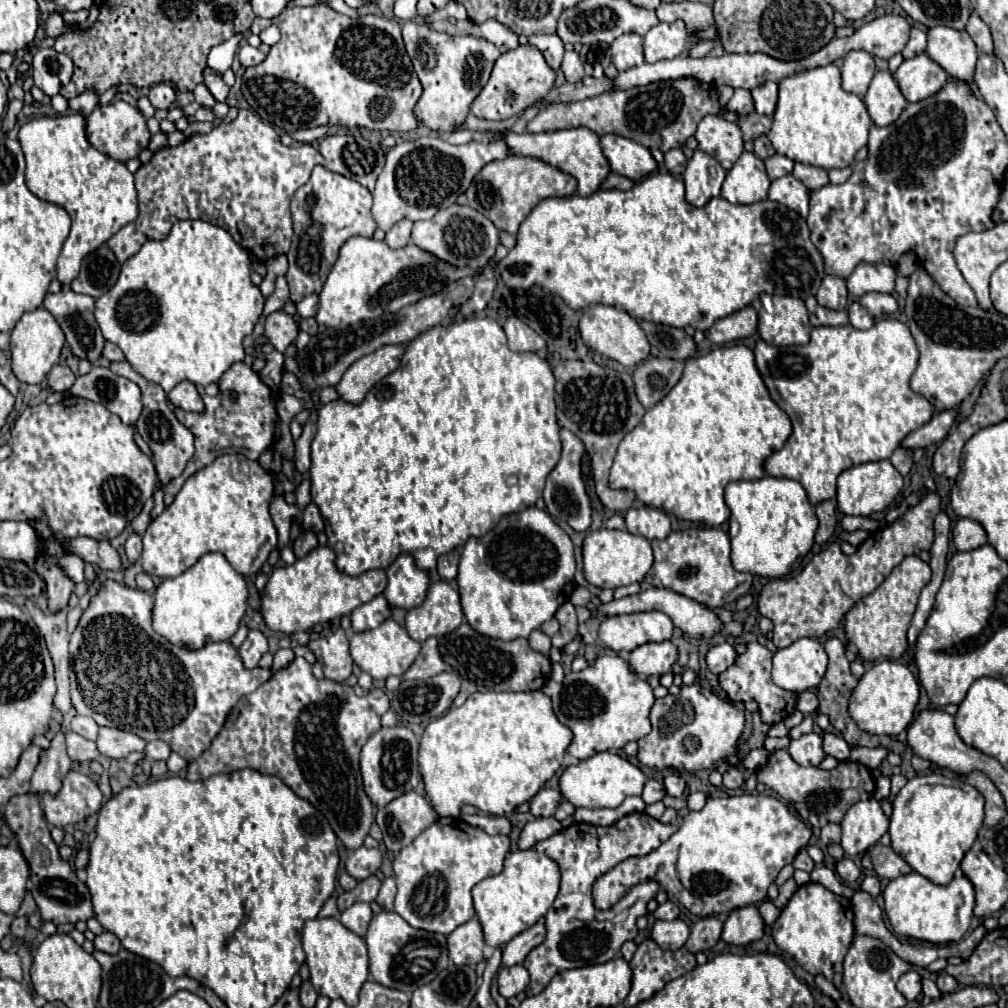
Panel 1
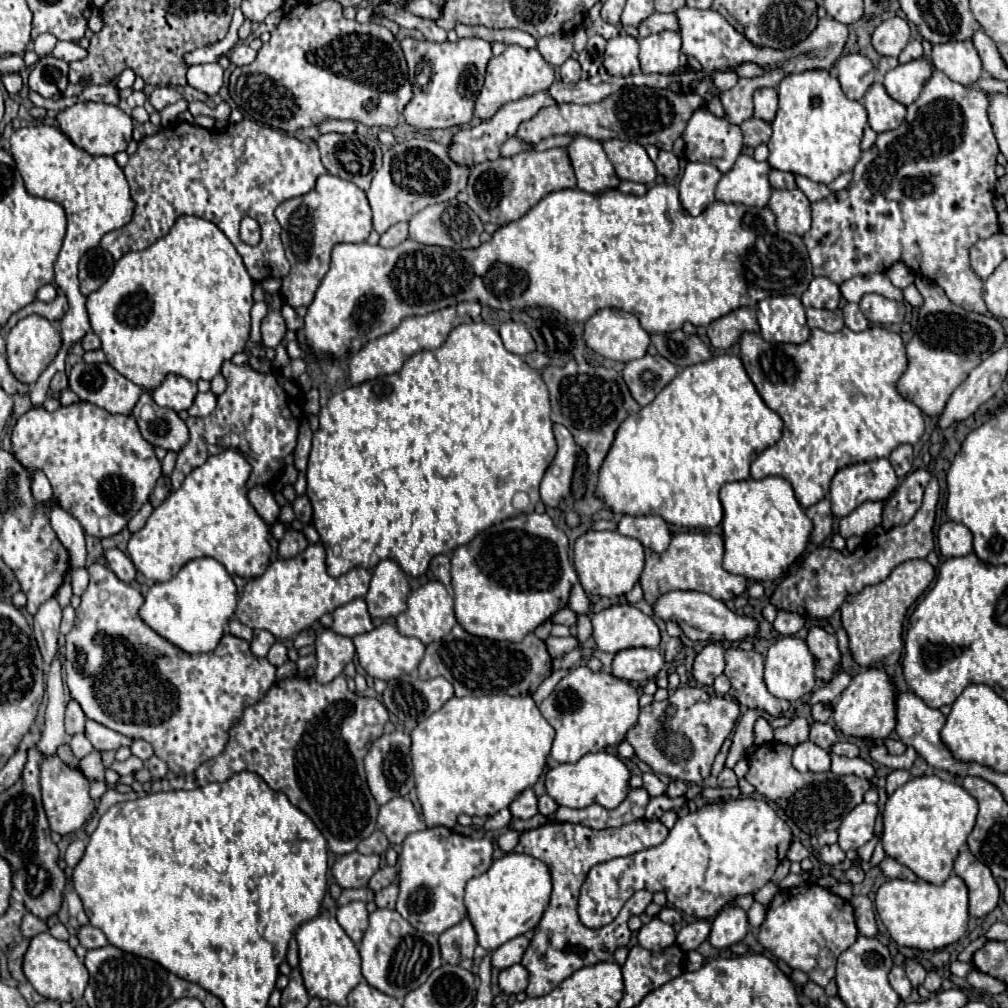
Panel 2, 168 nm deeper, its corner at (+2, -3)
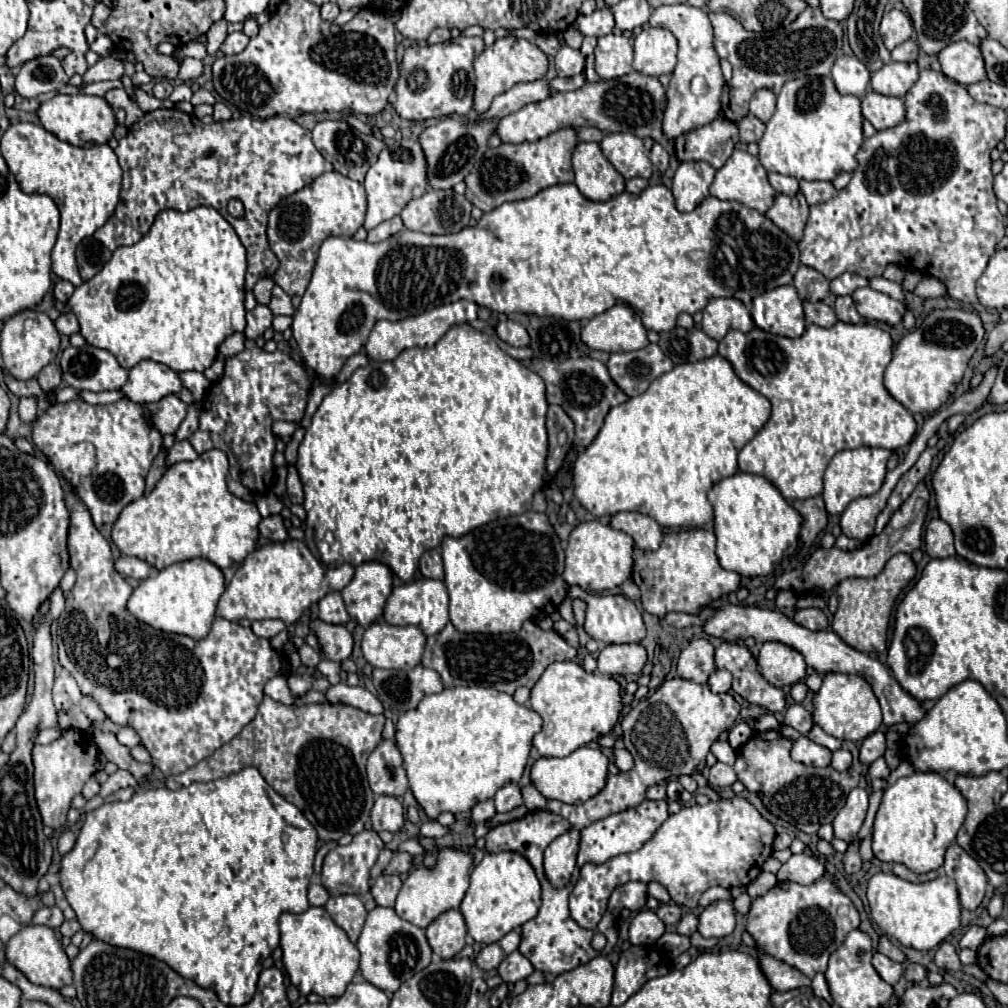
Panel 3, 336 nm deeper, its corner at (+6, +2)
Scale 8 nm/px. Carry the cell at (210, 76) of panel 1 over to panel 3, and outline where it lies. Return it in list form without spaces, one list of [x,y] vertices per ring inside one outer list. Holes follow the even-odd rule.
[[[185,57],[183,59],[181,69],[179,69],[179,79],[189,81],[193,77],[199,77],[201,73],[203,73],[203,63],[199,59],[193,59],[193,57]]]

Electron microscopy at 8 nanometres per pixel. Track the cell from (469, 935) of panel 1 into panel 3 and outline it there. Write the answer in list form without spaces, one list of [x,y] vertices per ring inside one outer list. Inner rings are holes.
[[[449,909],[441,913],[427,929],[425,929],[427,941],[433,949],[443,959],[455,957],[465,947],[465,935],[467,935],[467,925],[459,909]]]

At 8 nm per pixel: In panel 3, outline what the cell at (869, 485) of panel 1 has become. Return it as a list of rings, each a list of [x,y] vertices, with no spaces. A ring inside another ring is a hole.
[[[859,447],[859,449],[847,449],[847,451],[839,451],[827,471],[825,471],[825,487],[823,487],[823,499],[825,499],[825,507],[827,513],[831,515],[841,515],[845,511],[845,507],[857,499],[857,497],[867,497],[879,491],[879,487],[885,481],[885,473],[887,473],[887,461],[891,457],[891,451],[887,449],[873,449],[873,447]]]

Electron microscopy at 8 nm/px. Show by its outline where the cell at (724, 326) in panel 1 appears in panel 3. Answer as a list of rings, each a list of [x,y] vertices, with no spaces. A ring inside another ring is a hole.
[[[711,299],[703,309],[703,331],[711,337],[721,341],[729,329],[737,331],[751,331],[755,327],[751,313],[739,299]]]

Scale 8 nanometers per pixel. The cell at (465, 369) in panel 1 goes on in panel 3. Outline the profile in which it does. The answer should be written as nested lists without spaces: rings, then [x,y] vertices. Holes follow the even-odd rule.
[[[467,323],[451,327],[431,349],[405,349],[401,351],[393,361],[371,361],[367,367],[357,369],[351,379],[337,385],[327,393],[317,407],[311,427],[305,431],[305,437],[299,445],[297,455],[297,471],[303,483],[305,493],[305,511],[307,511],[307,529],[305,529],[305,543],[317,555],[319,561],[323,561],[327,567],[339,567],[343,563],[349,563],[353,567],[367,563],[367,561],[381,561],[385,563],[401,581],[411,581],[419,557],[423,551],[437,547],[443,537],[461,537],[469,531],[509,515],[521,515],[531,509],[531,499],[535,491],[543,489],[545,485],[545,457],[548,453],[548,434],[545,429],[545,413],[547,413],[547,401],[545,401],[545,383],[543,379],[523,367],[517,359],[503,353],[495,339],[487,333],[481,333]],[[325,531],[331,531],[335,541],[329,545],[323,537]]]

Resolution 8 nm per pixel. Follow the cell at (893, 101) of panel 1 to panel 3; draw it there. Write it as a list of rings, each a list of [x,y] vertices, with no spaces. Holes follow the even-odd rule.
[[[867,91],[867,95],[861,99],[863,117],[871,121],[871,125],[881,131],[895,127],[905,119],[905,103],[901,97],[887,97],[875,91]]]

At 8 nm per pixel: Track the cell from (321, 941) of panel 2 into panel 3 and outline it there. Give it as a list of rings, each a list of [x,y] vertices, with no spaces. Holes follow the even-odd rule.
[[[309,907],[305,913],[283,913],[279,917],[283,965],[291,983],[301,995],[317,993],[325,999],[341,997],[359,969],[359,951],[347,939],[345,931],[333,923],[323,907]]]

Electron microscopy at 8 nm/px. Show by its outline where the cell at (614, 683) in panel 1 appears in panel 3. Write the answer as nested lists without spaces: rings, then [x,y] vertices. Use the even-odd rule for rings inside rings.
[[[575,661],[551,663],[533,685],[529,701],[531,709],[543,719],[543,729],[533,737],[533,747],[541,757],[565,757],[595,741],[595,731],[597,735],[607,735],[619,721],[619,713],[623,709],[619,683],[609,675],[587,673]]]

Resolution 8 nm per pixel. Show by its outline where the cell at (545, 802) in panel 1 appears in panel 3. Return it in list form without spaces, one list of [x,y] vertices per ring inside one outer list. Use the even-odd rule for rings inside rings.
[[[509,783],[509,785],[501,787],[501,789],[495,793],[493,801],[495,801],[495,809],[497,809],[497,811],[501,811],[501,813],[511,811],[511,809],[523,805],[521,789],[519,789],[515,783]]]

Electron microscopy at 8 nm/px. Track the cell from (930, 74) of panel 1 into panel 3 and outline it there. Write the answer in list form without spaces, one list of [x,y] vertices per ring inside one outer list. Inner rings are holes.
[[[887,63],[871,75],[871,89],[881,95],[905,97],[911,85],[919,79],[917,63]]]

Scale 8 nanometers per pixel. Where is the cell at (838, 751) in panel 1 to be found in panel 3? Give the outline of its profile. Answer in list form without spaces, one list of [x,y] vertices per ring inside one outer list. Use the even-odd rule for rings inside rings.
[[[793,703],[785,709],[785,717],[783,717],[785,725],[791,725],[793,729],[797,729],[801,735],[807,735],[809,729],[813,727],[813,715],[811,711],[807,711],[803,705]]]

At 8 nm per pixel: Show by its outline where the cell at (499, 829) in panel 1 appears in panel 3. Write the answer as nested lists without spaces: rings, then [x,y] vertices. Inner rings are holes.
[[[430,820],[430,821],[424,822],[419,828],[420,835],[425,837],[430,837],[430,838],[442,837],[446,835],[447,832],[448,832],[448,828],[445,826],[442,826],[436,820]]]

